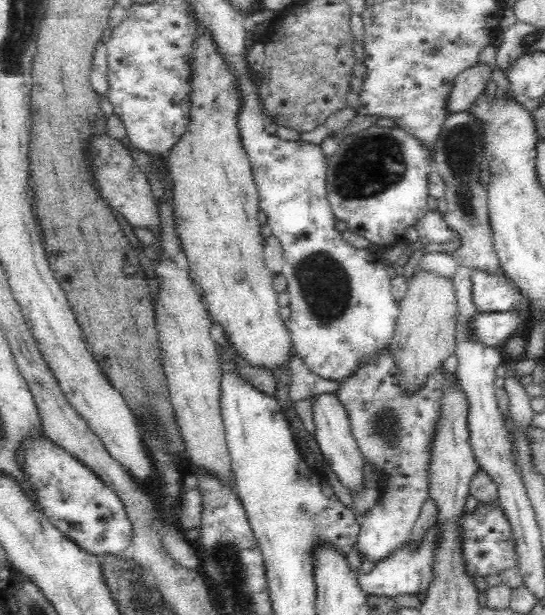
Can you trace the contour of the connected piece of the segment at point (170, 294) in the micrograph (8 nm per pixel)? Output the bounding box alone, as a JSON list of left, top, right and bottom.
[154,257,236,489]

